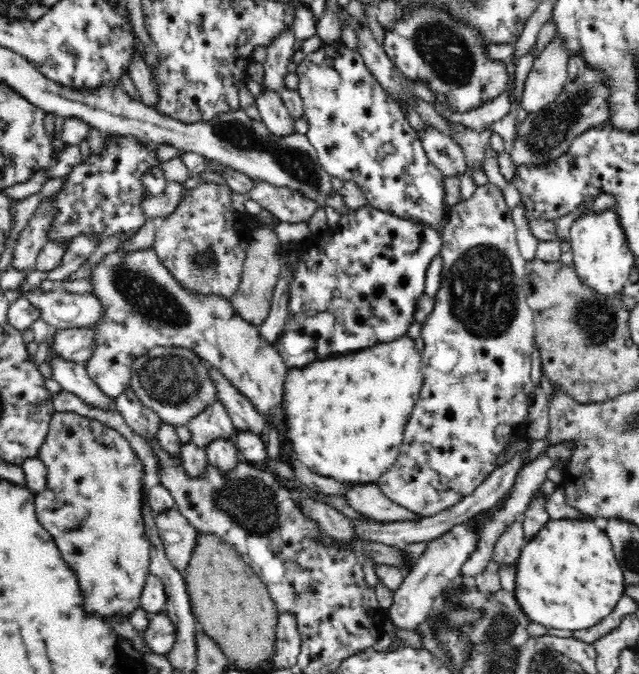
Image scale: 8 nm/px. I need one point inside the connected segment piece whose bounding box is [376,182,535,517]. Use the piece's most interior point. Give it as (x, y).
(478, 340)

